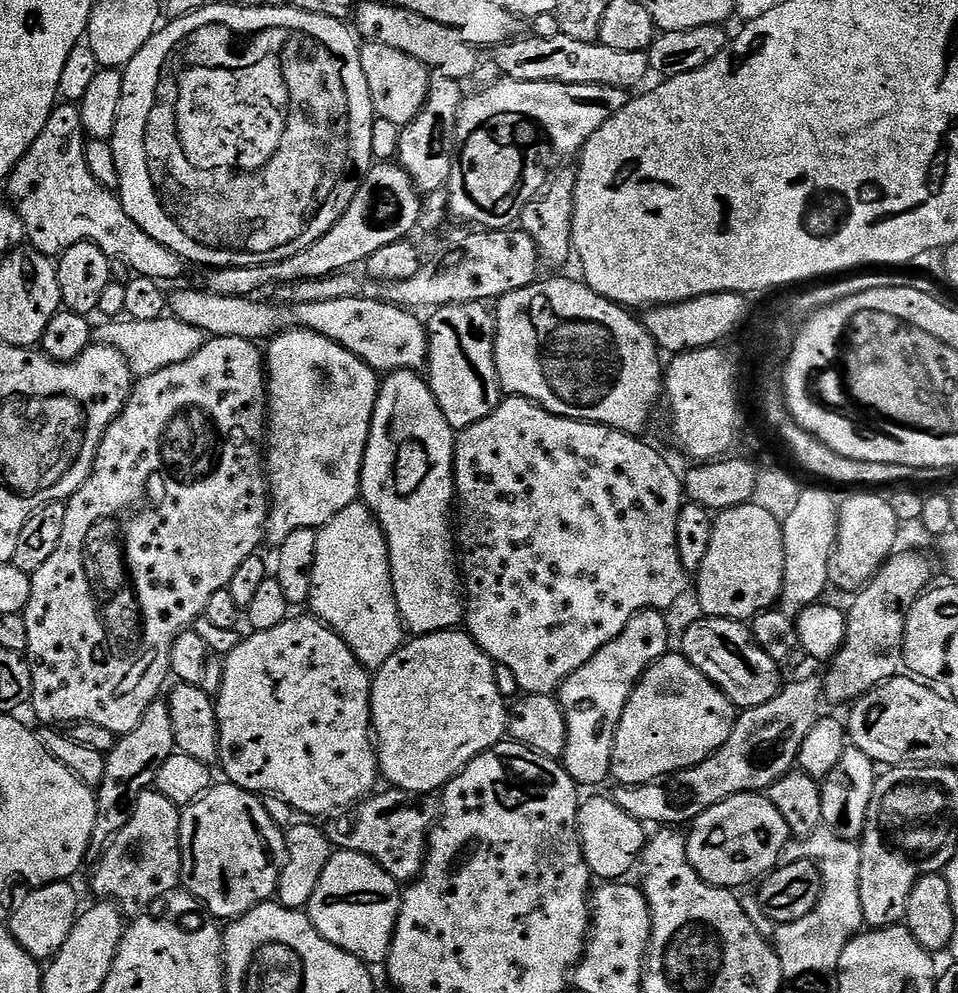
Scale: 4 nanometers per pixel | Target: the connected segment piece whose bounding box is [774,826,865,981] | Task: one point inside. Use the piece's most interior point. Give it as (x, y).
(813, 944)

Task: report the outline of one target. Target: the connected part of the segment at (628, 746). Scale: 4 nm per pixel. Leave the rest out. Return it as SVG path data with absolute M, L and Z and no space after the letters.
M669 651L644 671L644 677L632 689L626 710L622 710L622 722L616 731L612 751L611 779L616 779L615 783L620 786L651 784L700 764L727 742L737 715L736 705L728 701L728 695L721 688L711 684L679 651Z

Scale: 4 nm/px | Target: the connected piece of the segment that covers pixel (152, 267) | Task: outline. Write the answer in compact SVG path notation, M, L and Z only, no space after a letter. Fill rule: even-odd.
M72 102L57 103L50 118L46 118L46 126L42 126L42 134L34 138L34 146L26 150L22 162L18 162L18 166L8 177L6 187L12 195L11 203L24 223L27 243L43 256L56 258L61 252L70 250L70 246L90 242L102 249L109 260L113 262L121 260L126 267L133 268L131 271L135 275L161 282L178 279L183 274L184 268L186 269L186 261L178 254L174 254L174 250L166 250L162 242L154 242L154 238L150 238L146 230L138 230L135 222L130 222L130 214L122 210L119 195L113 189L104 188L96 181L94 174L90 174L86 166L85 143L86 137L79 107Z

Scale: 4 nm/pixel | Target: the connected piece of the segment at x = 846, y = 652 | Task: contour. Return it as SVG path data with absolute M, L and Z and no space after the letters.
M900 552L889 556L888 560L880 567L874 579L864 585L859 592L851 597L852 605L847 605L846 638L840 648L840 653L830 662L828 673L822 676L823 699L828 704L851 705L865 696L871 688L876 688L886 680L893 680L901 675L904 668L904 631L906 618L916 601L929 591L932 580L932 564L920 552Z

